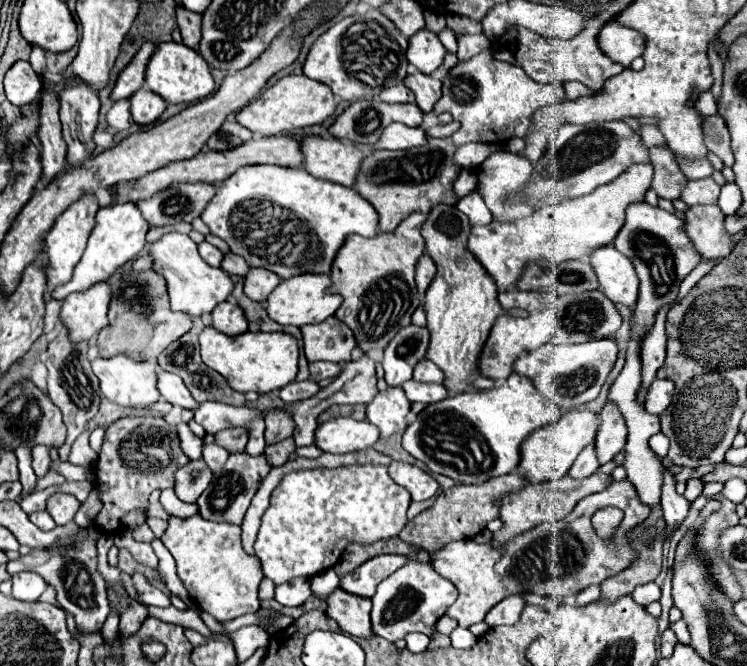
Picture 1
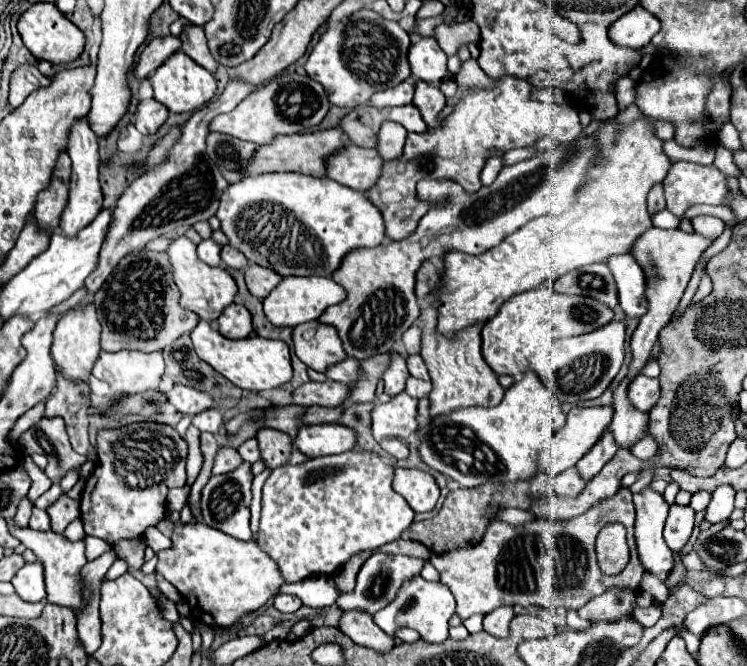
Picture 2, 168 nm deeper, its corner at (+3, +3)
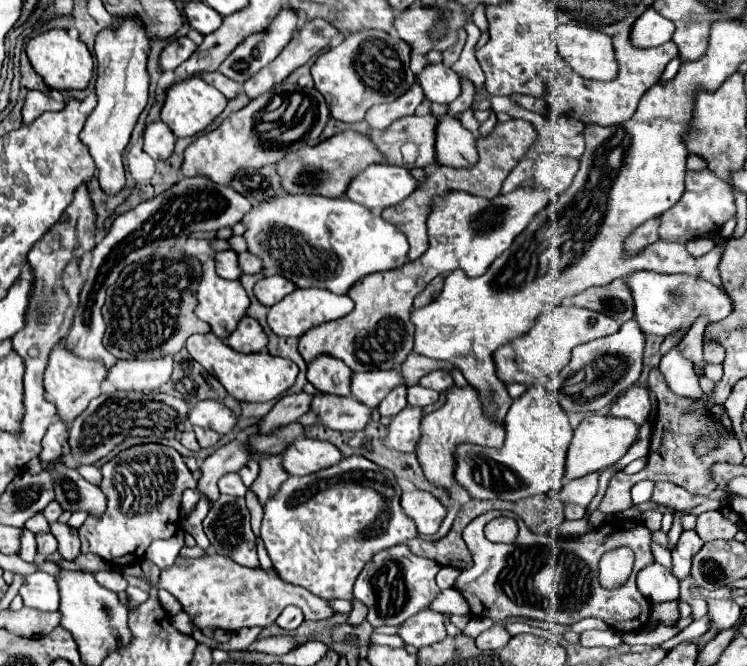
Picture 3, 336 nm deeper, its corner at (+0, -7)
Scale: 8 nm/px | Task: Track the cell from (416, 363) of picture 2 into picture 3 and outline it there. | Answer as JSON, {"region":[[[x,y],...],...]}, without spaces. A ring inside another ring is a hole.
{"region":[[[432,371],[432,373],[424,375],[424,379],[420,379],[418,383],[440,393],[440,391],[448,391],[448,387],[454,385],[454,379],[448,371]]]}

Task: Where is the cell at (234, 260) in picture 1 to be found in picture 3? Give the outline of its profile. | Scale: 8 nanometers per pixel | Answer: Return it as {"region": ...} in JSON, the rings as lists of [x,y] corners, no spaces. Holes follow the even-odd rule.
{"region":[[[246,251],[246,253],[240,253],[238,259],[240,259],[240,269],[244,273],[260,273],[262,271],[262,259],[260,257]]]}

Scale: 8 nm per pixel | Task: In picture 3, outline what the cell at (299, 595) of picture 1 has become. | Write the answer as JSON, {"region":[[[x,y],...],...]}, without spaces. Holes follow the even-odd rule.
{"region":[[[286,607],[286,609],[278,615],[276,625],[282,627],[282,629],[286,629],[286,631],[294,631],[294,629],[300,627],[302,621],[304,621],[304,615],[302,615],[302,611],[300,611],[298,607]]]}

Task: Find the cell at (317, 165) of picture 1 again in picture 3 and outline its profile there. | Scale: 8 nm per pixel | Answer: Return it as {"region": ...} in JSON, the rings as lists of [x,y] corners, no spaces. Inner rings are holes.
{"region":[[[380,163],[362,171],[348,185],[346,197],[368,209],[386,209],[404,201],[416,187],[418,181],[408,169]]]}

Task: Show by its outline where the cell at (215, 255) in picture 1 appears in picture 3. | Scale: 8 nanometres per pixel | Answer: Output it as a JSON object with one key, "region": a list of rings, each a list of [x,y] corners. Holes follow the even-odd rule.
{"region":[[[234,251],[216,253],[216,273],[224,279],[238,279],[242,269],[238,267],[238,255]]]}

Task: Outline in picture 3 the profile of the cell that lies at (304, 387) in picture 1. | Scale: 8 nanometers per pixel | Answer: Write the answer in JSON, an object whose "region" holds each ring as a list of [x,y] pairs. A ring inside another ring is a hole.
{"region":[[[324,393],[314,397],[310,411],[320,415],[322,425],[338,431],[362,431],[372,417],[372,409],[364,403],[358,403],[352,397],[336,397]]]}

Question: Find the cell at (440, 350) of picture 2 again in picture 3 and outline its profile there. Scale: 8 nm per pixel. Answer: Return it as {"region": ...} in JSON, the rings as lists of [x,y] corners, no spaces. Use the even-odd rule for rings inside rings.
{"region":[[[470,385],[450,387],[444,407],[424,415],[422,419],[422,439],[416,449],[420,467],[432,485],[448,493],[452,493],[458,487],[458,483],[454,481],[454,469],[456,469],[456,447],[460,443],[476,443],[482,447],[502,447],[504,443],[504,427],[484,417],[480,395],[476,395],[476,389]]]}

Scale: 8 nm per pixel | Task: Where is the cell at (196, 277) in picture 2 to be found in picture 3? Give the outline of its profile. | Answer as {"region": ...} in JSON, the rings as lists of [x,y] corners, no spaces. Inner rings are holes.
{"region":[[[214,261],[202,263],[204,275],[198,287],[196,317],[212,327],[212,333],[220,339],[228,337],[246,315],[250,299],[240,281],[226,281],[214,271]]]}

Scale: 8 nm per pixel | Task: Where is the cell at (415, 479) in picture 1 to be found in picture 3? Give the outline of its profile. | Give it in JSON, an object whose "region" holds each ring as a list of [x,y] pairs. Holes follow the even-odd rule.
{"region":[[[426,491],[402,493],[402,509],[422,535],[434,535],[446,517],[446,507]]]}

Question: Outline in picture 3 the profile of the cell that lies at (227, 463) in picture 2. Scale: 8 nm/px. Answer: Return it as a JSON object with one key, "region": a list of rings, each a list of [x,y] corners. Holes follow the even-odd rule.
{"region":[[[228,473],[228,475],[224,475],[224,477],[220,479],[218,487],[220,487],[222,493],[232,495],[232,497],[244,497],[246,491],[248,491],[248,489],[244,487],[244,483],[242,483],[242,479],[240,479],[238,473]]]}

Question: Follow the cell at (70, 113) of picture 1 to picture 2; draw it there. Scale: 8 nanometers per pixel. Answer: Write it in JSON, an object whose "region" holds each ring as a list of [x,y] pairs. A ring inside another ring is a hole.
{"region":[[[87,115],[81,117],[79,121],[73,123],[73,127],[69,129],[69,137],[67,137],[67,153],[73,161],[71,167],[71,185],[69,185],[69,203],[61,213],[61,221],[59,221],[59,229],[65,237],[75,237],[81,229],[85,229],[101,211],[101,203],[103,203],[103,191],[99,185],[99,153],[97,153],[97,135],[93,133],[93,129],[89,127]]]}

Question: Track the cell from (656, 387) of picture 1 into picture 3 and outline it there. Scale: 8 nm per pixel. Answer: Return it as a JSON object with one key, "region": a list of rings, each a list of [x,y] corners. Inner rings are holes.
{"region":[[[634,385],[614,401],[610,415],[612,417],[626,417],[626,419],[632,419],[634,423],[642,425],[642,423],[646,423],[650,409],[652,409],[652,405],[648,399],[648,389]]]}

